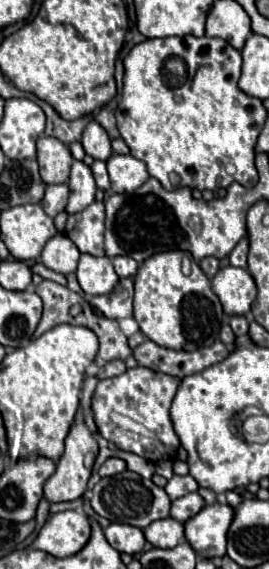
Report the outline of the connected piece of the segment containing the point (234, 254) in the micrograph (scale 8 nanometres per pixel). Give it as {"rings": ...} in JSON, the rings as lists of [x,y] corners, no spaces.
{"rings":[[[241,239],[241,241],[237,243],[237,247],[231,251],[229,263],[231,263],[233,267],[245,269],[245,267],[247,267],[247,251],[249,251],[249,241],[247,241],[247,239]]]}

